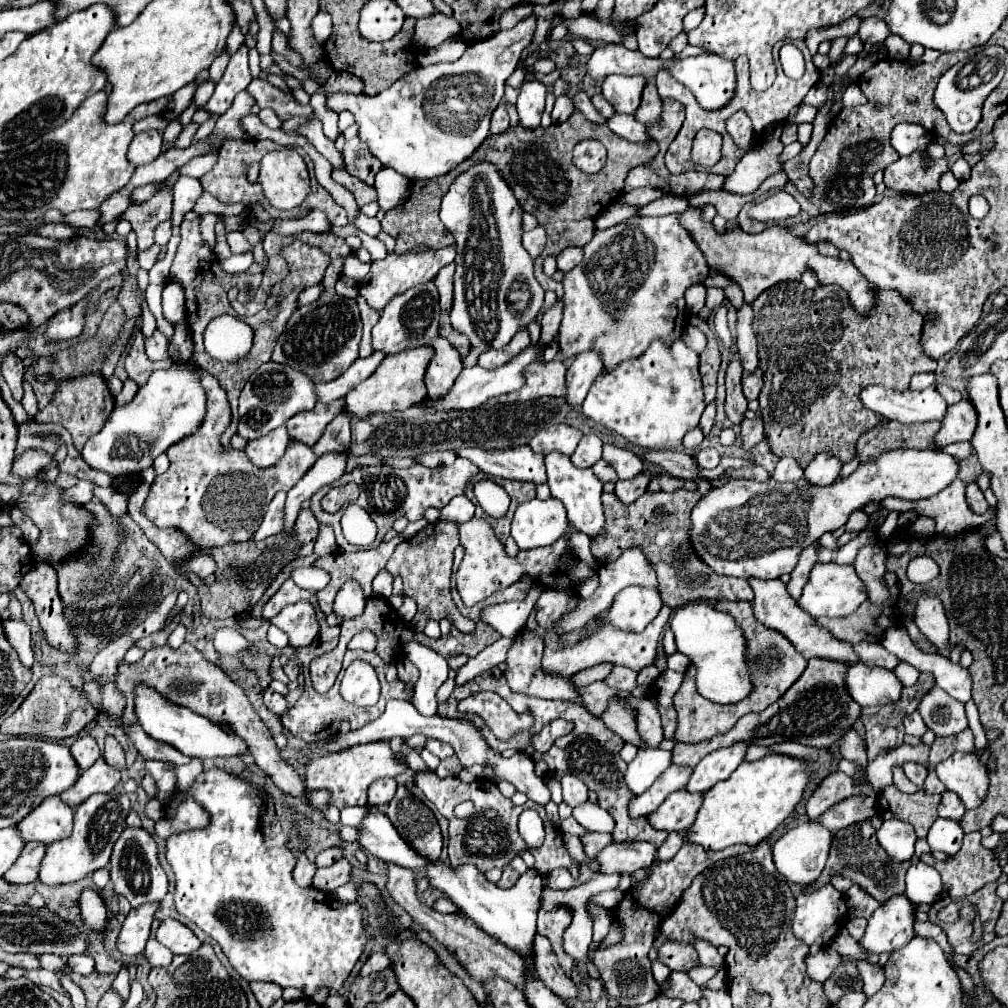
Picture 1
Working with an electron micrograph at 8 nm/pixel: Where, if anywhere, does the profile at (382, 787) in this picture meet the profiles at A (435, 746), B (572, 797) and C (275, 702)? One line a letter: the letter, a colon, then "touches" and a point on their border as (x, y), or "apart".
A: apart
B: apart
C: apart

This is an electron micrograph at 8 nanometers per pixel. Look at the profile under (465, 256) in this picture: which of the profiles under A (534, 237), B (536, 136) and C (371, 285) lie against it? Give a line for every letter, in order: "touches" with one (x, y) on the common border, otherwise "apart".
A: touches (524, 247)
B: touches (504, 181)
C: touches (455, 254)

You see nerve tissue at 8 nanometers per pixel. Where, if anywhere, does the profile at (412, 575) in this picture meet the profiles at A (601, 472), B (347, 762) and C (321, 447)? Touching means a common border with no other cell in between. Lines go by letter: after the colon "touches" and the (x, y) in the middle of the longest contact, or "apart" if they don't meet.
A: apart
B: apart
C: apart

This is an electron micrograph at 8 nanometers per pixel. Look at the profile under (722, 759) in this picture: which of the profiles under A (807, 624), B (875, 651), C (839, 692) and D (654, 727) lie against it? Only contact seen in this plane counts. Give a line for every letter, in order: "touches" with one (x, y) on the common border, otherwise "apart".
A: apart
B: apart
C: touches (722, 748)
D: apart

